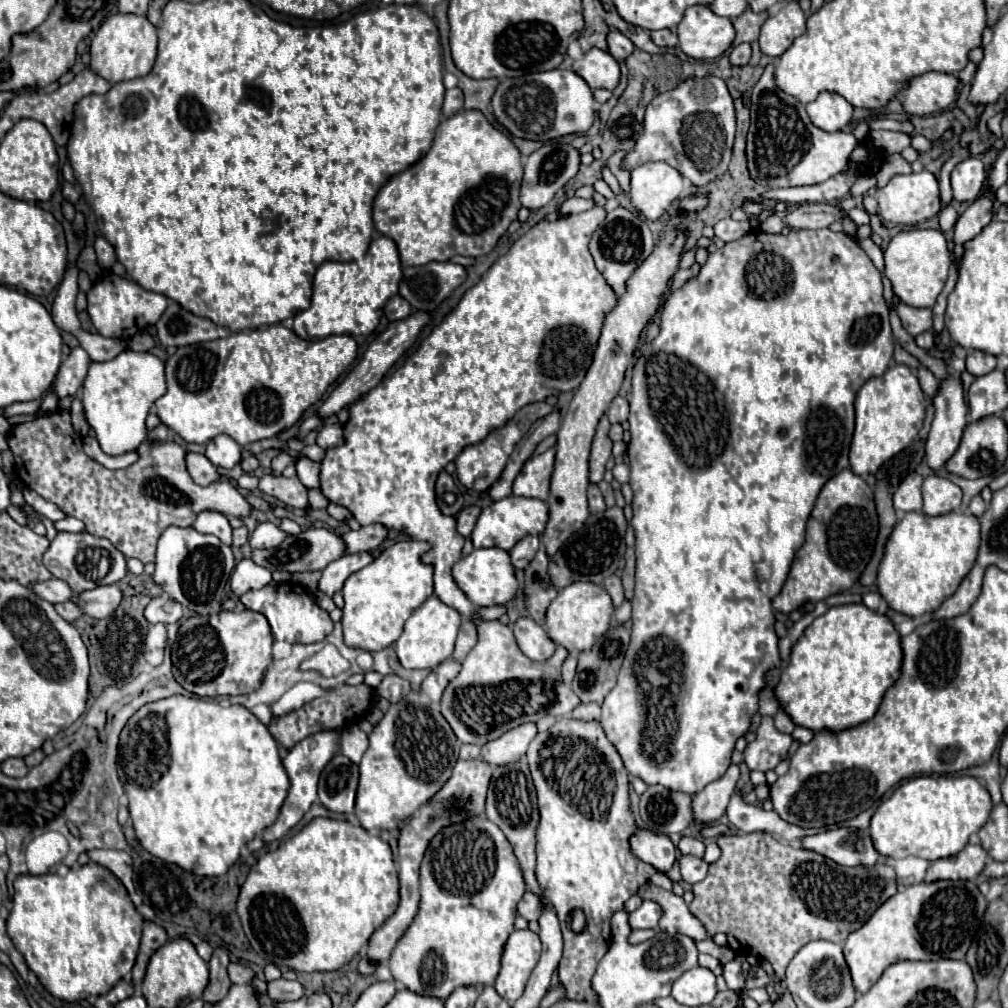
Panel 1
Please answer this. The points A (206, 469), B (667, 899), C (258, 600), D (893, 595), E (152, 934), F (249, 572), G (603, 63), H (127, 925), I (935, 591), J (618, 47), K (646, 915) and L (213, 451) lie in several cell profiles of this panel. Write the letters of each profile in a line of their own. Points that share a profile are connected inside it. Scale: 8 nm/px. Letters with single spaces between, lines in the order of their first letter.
A
B
C
D I
E
F
G
H
J
K
L

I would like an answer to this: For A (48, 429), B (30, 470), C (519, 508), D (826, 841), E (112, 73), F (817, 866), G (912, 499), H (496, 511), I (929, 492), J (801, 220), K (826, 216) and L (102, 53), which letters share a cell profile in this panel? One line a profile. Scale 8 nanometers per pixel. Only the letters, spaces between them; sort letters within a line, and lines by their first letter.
A B
C H
D
E L
F
G
I
J K

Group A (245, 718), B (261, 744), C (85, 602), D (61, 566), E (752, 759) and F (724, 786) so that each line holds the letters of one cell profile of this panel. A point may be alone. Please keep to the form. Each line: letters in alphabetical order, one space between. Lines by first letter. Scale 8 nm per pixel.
A B
C
D
E
F

